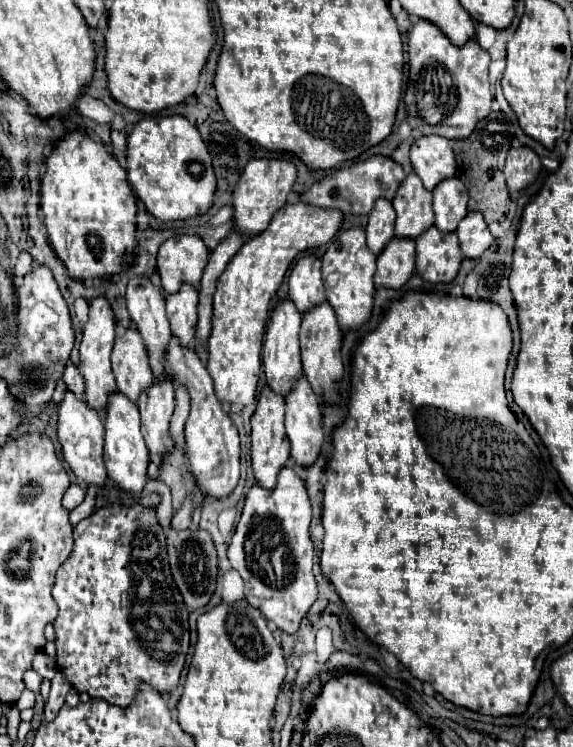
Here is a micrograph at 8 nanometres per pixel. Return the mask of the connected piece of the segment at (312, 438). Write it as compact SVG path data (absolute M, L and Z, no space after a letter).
M300 377L294 391L286 397L286 437L296 467L306 469L316 463L324 443L322 413L320 399L310 389L306 377Z

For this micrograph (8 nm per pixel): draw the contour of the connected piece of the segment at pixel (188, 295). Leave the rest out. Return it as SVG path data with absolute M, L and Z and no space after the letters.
M182 285L178 293L166 295L166 315L170 321L172 335L182 347L194 341L194 329L198 319L198 291L192 285Z

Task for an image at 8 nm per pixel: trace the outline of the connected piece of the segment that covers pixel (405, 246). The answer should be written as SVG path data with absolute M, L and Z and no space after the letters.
M394 237L378 257L374 283L386 289L400 289L414 275L416 245L412 239Z

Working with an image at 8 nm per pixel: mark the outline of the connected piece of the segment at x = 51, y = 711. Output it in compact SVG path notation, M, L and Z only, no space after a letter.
M58 673L52 679L52 691L50 691L50 697L46 701L46 715L44 715L46 721L52 721L58 715L68 691L70 691L70 683L66 681L66 677L62 677L62 673Z

